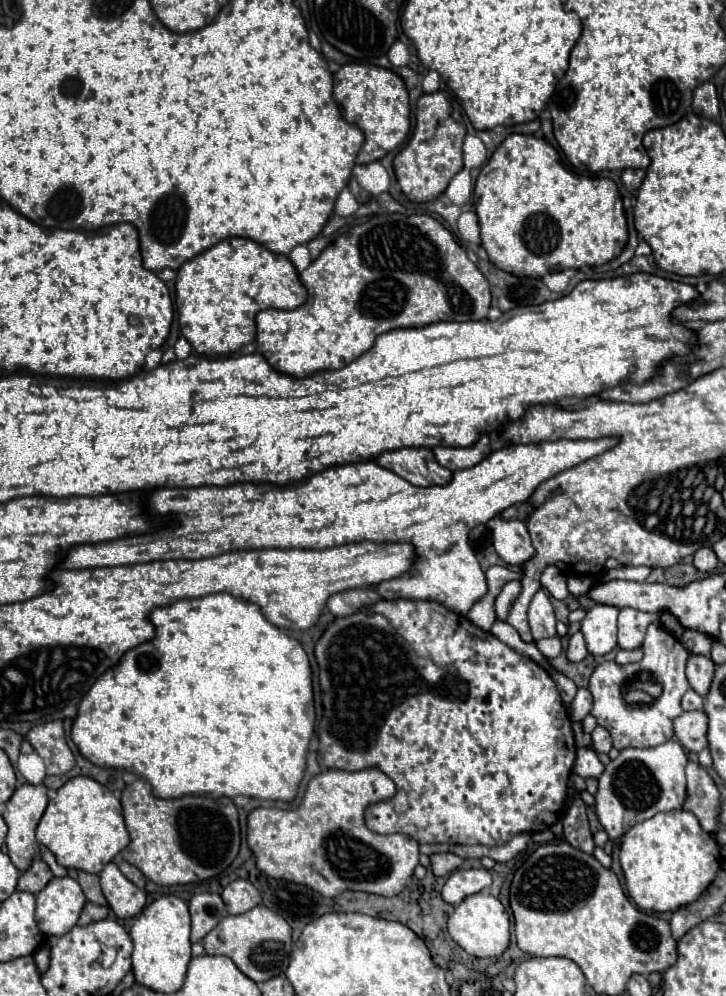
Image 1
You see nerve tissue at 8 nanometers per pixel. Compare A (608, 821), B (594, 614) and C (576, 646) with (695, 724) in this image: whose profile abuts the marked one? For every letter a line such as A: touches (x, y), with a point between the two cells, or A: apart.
A: touches (682, 745)
B: apart
C: apart

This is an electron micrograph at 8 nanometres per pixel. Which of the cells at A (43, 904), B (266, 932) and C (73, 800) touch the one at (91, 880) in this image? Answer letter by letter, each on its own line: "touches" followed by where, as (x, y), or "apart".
A: touches (79, 886)
B: apart
C: touches (83, 870)

